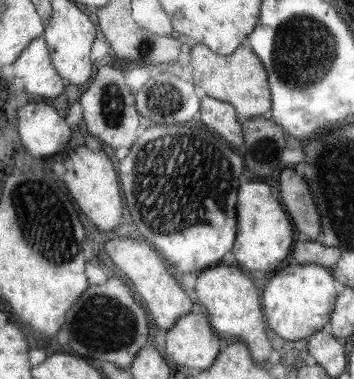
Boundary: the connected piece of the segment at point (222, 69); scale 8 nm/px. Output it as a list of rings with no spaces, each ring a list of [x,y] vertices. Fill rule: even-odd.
[[[194,43],[190,56],[196,85],[199,85],[205,95],[233,105],[239,122],[247,122],[257,116],[268,116],[273,107],[269,74],[261,58],[247,44],[239,47],[238,51],[224,56],[215,53],[205,44]]]

